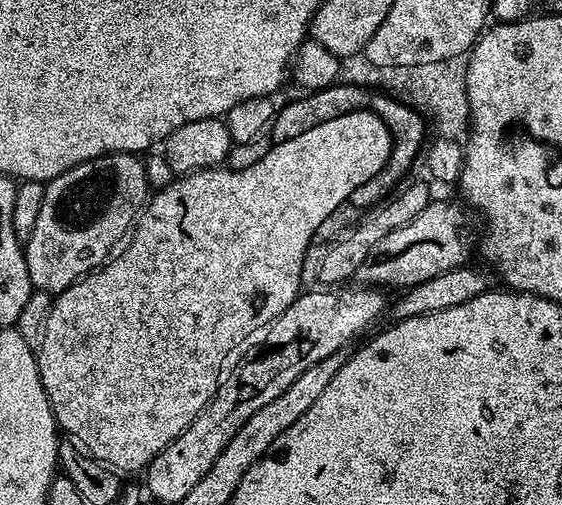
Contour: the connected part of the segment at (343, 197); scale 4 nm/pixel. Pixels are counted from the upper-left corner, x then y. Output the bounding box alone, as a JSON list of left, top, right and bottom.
[36,108,393,472]

